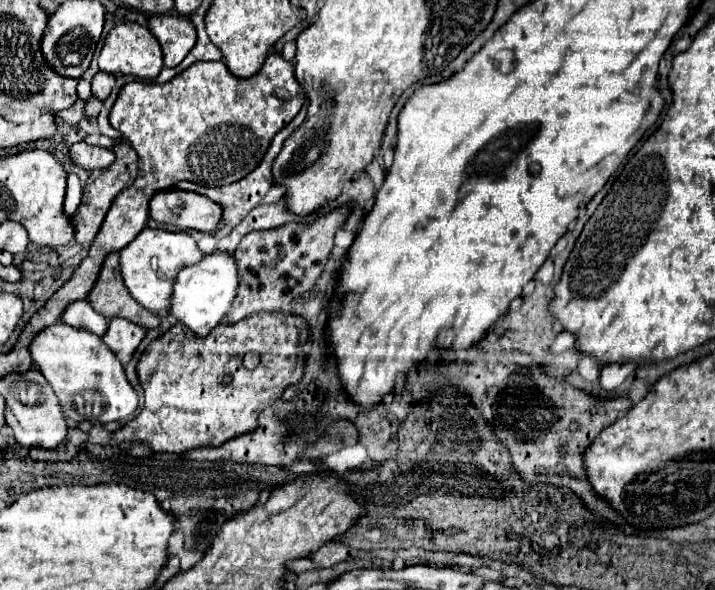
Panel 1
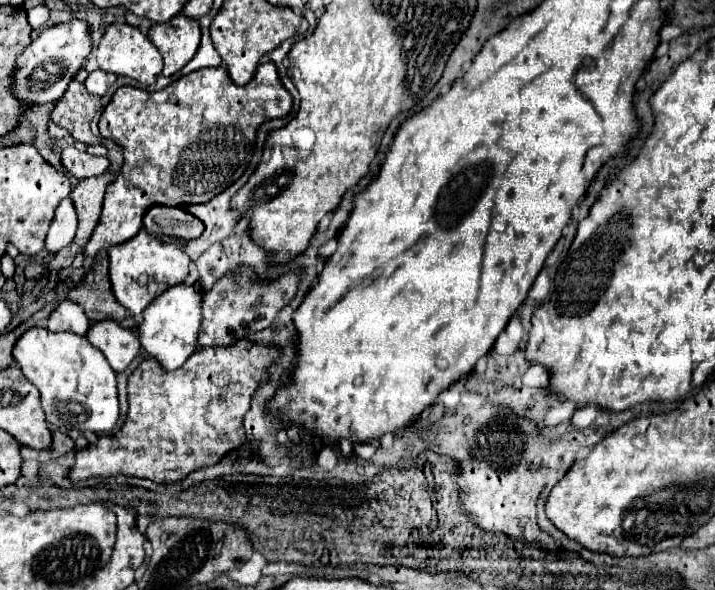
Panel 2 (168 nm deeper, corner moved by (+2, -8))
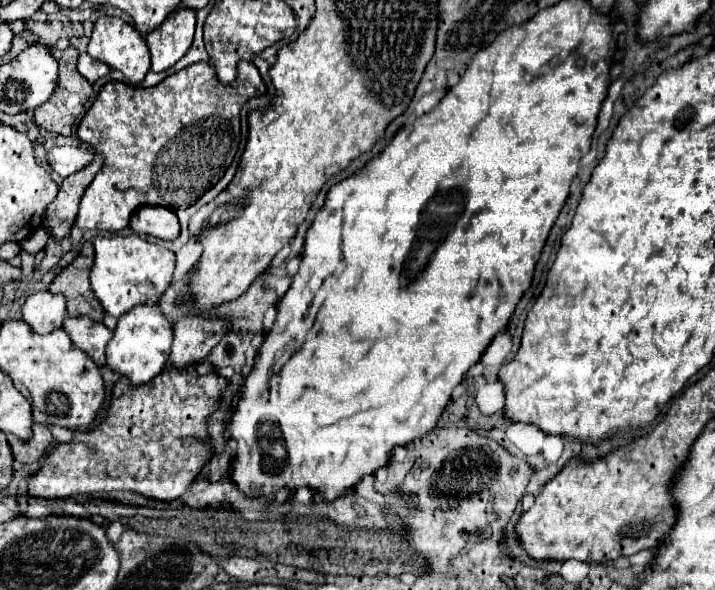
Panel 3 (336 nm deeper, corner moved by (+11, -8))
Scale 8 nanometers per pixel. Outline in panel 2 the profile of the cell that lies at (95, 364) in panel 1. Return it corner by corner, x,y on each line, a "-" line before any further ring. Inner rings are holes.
29,328
13,348
15,362
23,370
23,374
39,388
41,392
41,404
47,416
47,422
51,428
59,430
91,430
97,434
111,432
119,420
119,398
117,398
117,380
115,372
109,368
109,362
93,344
89,344
87,338
73,336
71,332
51,332
47,328

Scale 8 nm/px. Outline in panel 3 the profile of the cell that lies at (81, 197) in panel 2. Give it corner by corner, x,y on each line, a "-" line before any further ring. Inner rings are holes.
94,156
94,160
86,168
64,178
58,196
44,210
42,224
52,232
56,242
62,242
62,238
68,236
68,232
76,220
76,208
80,206
80,196
84,194
84,188
88,188
88,184
94,180
94,176
102,168
102,164
104,164
102,156

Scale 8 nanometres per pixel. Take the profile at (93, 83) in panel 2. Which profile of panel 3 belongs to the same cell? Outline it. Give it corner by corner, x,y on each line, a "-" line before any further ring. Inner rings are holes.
82,52
80,56
78,56
78,72
88,80
88,82
96,82
98,78
102,78
102,76
106,76
108,72
110,72
110,66
108,64
100,64
100,60
94,60
94,58
90,58
86,52

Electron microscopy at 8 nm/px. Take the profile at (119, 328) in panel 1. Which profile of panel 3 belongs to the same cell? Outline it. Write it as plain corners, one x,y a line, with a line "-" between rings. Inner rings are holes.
64,318
62,328
80,350
84,350
98,366
104,366
104,348
112,338
112,332
102,322
88,318

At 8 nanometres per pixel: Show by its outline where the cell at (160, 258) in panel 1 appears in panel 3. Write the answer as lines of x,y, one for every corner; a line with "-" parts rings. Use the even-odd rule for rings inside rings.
136,234
94,236
94,264
90,268
90,286
108,316
120,318
140,304
156,304
170,286
174,274
174,254
168,248
146,242

